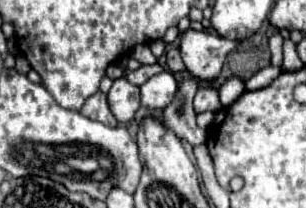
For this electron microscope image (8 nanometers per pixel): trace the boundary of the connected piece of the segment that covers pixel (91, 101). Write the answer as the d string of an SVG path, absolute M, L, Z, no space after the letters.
M98 91L96 95L92 95L92 97L86 99L86 103L84 103L84 107L82 107L80 113L84 113L88 119L100 121L100 123L104 123L104 125L108 125L108 127L116 127L116 125L118 125L118 121L114 119L114 115L112 115L110 109L108 109L106 95L100 93L100 91Z

